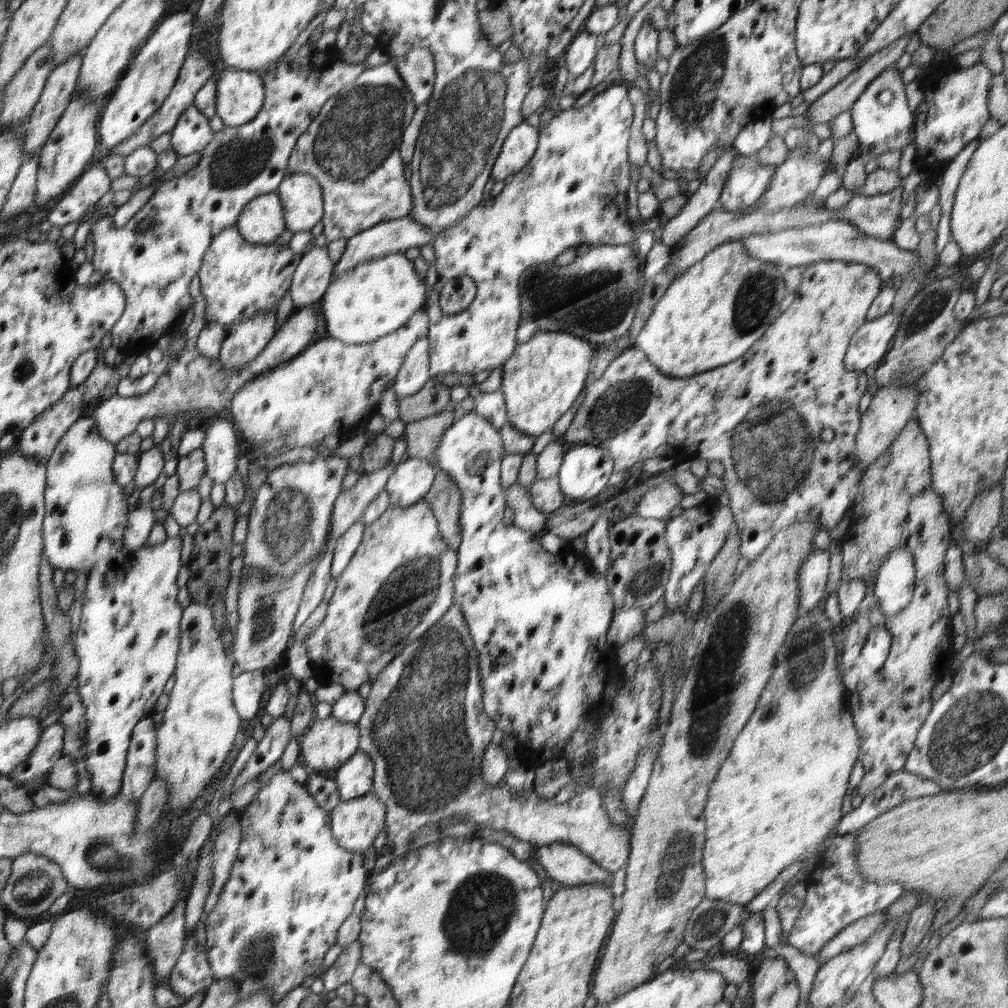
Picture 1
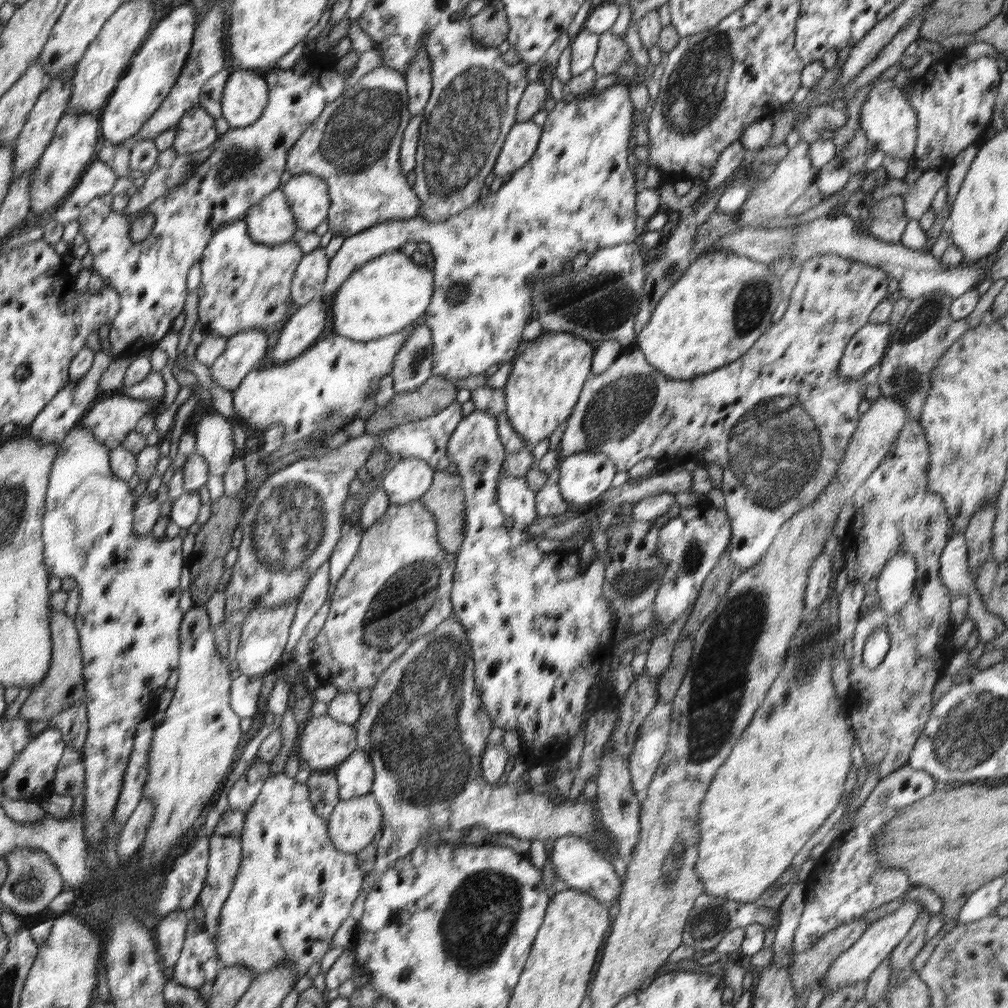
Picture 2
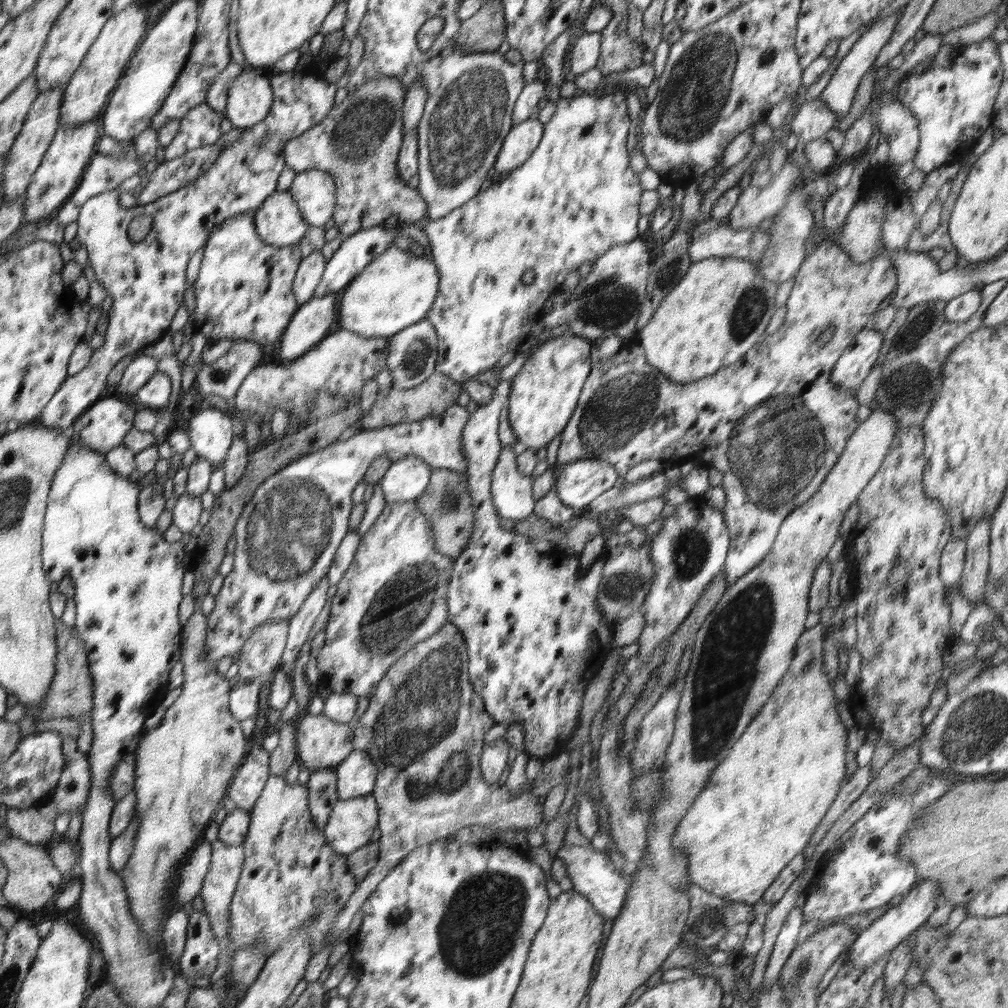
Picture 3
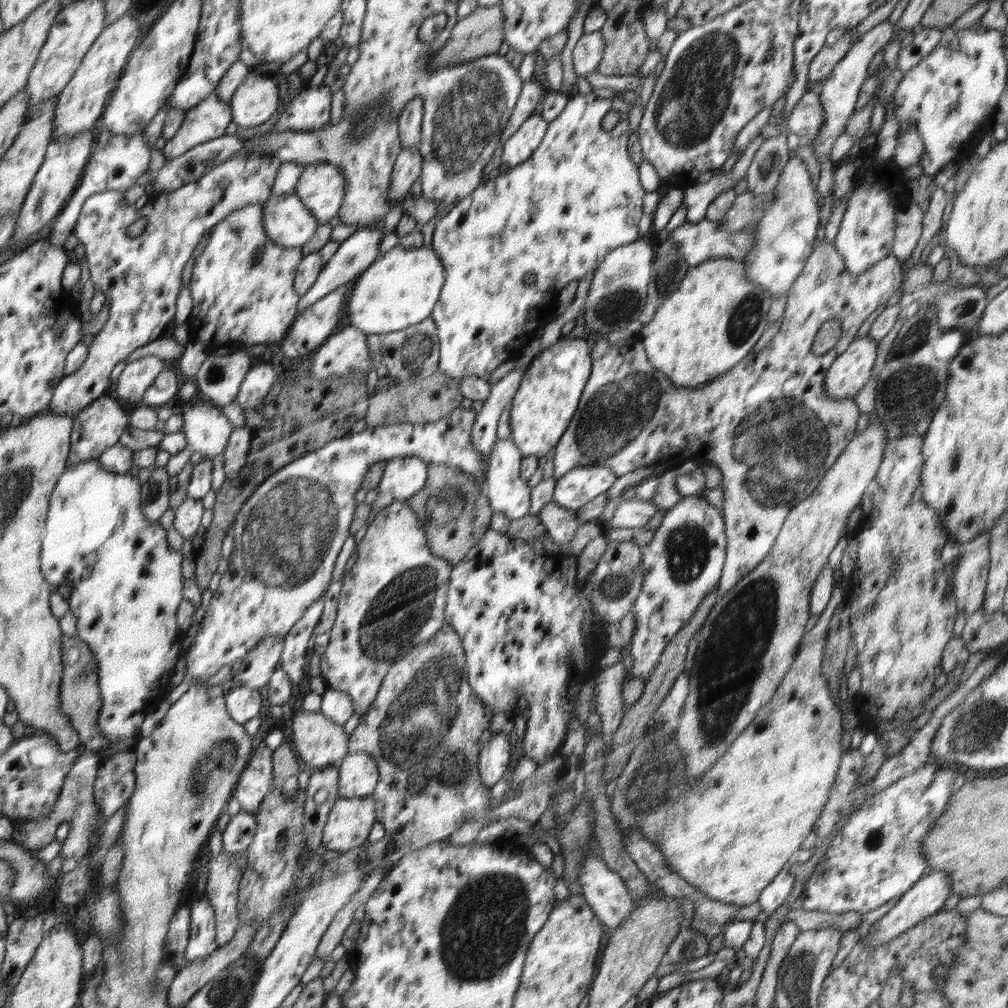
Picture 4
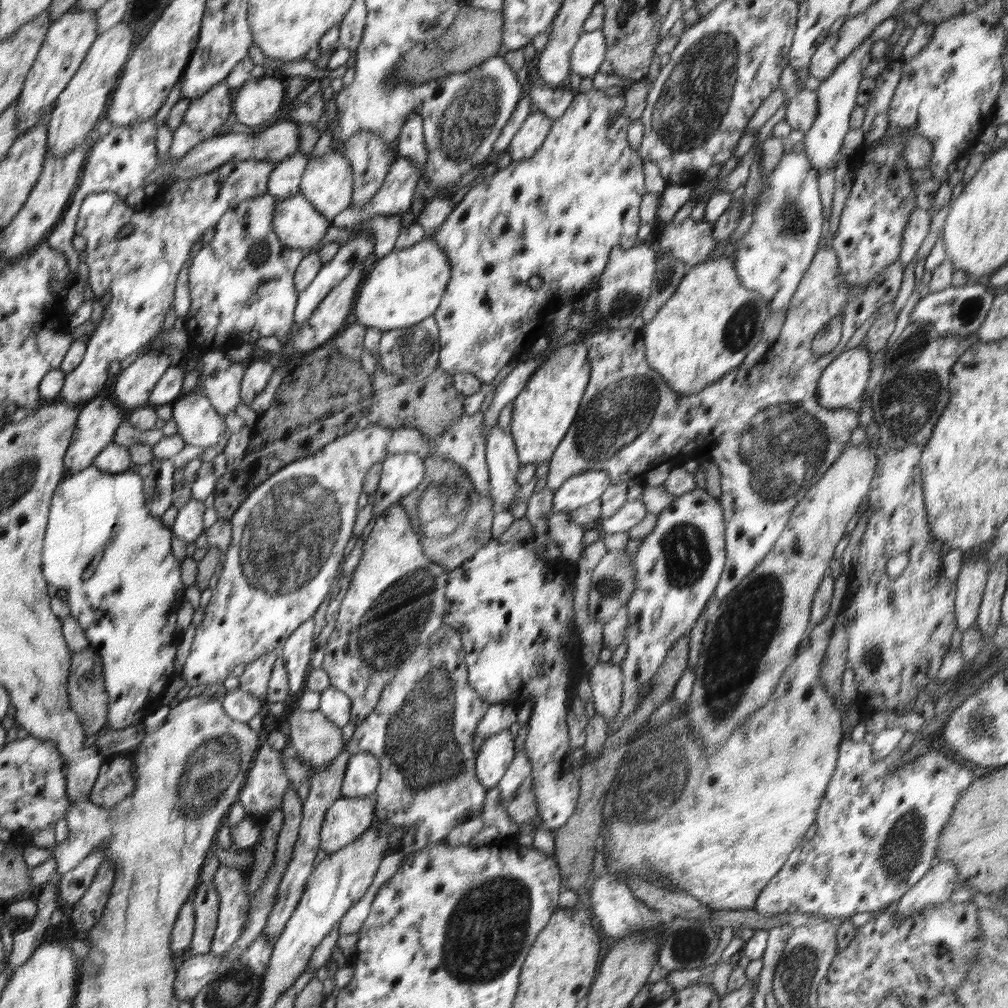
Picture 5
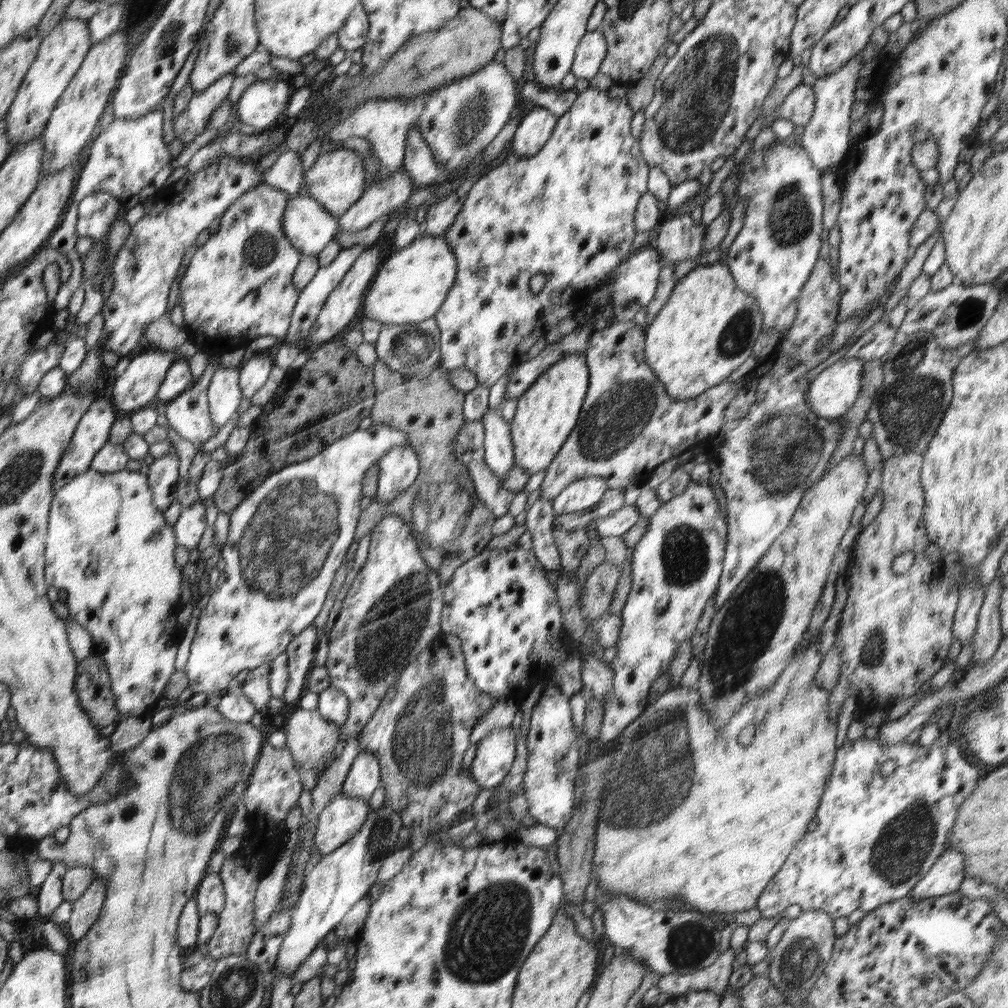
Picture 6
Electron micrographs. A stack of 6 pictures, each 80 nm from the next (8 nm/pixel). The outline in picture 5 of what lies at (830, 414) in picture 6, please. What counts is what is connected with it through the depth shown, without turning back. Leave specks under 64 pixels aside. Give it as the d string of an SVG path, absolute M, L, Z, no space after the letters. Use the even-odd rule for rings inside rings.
M862 344L840 353L822 371L817 384L820 408L840 410L856 405L866 390L871 355Z

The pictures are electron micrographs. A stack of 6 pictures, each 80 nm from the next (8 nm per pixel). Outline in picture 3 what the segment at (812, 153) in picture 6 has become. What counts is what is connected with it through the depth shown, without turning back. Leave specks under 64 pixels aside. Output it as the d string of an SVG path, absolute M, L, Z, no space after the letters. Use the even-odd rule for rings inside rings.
M897 12L893 13L866 28L862 36L858 38L848 54L846 54L842 62L840 62L838 69L834 72L826 88L822 91L820 96L821 101L829 107L832 112L835 112L837 116L837 124L835 124L833 128L838 129L838 124L848 114L852 106L852 100L854 96L856 96L856 89L858 88L858 84L860 84L860 80L862 80L862 77L868 72L868 69L872 67L878 54L880 54L884 45L890 40L900 15L901 14Z

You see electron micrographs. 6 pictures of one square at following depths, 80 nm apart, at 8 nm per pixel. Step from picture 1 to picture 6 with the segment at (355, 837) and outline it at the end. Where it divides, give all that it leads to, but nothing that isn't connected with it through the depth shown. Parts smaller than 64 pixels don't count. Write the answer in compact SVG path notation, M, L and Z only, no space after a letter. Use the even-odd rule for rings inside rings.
M335 796L319 814L315 830L315 848L322 856L347 843L367 819L369 799Z

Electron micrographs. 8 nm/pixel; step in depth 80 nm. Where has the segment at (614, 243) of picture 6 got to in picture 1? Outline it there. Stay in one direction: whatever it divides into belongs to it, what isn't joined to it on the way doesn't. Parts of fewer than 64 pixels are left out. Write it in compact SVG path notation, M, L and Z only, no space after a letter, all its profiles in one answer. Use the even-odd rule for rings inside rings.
M618 84L607 87L605 91L602 91L584 107L580 109L574 109L574 105L568 109L559 109L558 112L551 118L548 124L539 131L539 141L537 144L537 149L533 154L533 157L528 161L528 164L524 165L524 168L517 172L512 181L508 184L500 184L498 189L494 193L492 199L488 201L480 202L475 208L470 210L470 213L464 218L459 220L458 224L453 224L445 230L439 230L439 232L433 232L427 226L410 219L409 217L402 217L399 219L389 220L383 223L375 224L366 230L356 234L351 239L347 239L347 245L342 257L339 262L335 264L333 268L333 273L331 274L331 282L337 279L337 276L344 274L345 272L351 271L357 264L363 263L364 261L370 259L382 258L383 256L405 253L408 248L413 246L422 247L426 244L432 244L435 250L436 258L438 264L436 264L437 272L437 282L432 288L432 293L430 294L430 299L428 299L427 307L424 308L428 313L429 318L429 331L427 334L427 339L429 340L429 373L432 378L442 373L457 372L463 374L478 374L482 370L494 370L500 367L503 362L515 351L518 341L516 341L516 330L518 330L518 324L520 318L522 318L522 309L520 306L521 293L520 293L520 282L519 278L522 272L526 271L527 268L538 266L542 263L553 264L554 260L559 254L562 254L566 248L580 246L583 243L588 244L590 247L595 247L598 245L621 245L633 243L636 240L637 234L633 230L631 221L628 218L628 186L630 186L630 169L629 169L629 156L627 155L629 136L631 135L631 126L633 123L634 107L632 102L628 98L628 88L625 85ZM459 276L469 276L474 279L477 286L477 296L472 301L472 304L468 306L466 310L462 312L451 312L447 314L442 312L441 306L439 305L439 298L441 295L441 290L443 286Z

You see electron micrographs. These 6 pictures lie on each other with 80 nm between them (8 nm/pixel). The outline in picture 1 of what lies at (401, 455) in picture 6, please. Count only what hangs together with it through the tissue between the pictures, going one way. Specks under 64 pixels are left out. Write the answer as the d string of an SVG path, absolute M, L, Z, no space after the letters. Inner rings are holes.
M409 457L392 473L385 490L390 494L390 504L407 507L425 497L432 489L438 470L426 460Z

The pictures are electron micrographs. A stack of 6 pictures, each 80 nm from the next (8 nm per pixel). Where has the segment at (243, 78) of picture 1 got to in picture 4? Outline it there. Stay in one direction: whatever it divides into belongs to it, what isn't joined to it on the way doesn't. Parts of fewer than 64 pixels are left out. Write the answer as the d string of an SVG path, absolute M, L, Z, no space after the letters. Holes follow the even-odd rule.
M248 74L229 100L232 122L242 128L266 122L278 106L279 86L268 76Z

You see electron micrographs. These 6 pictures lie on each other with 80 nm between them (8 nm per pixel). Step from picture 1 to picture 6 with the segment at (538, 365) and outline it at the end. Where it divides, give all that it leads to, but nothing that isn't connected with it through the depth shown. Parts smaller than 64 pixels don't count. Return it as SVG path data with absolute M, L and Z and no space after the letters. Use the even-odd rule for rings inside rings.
M573 352L552 363L524 394L518 397L511 421L514 467L524 468L529 475L544 471L574 430L589 385L585 355Z

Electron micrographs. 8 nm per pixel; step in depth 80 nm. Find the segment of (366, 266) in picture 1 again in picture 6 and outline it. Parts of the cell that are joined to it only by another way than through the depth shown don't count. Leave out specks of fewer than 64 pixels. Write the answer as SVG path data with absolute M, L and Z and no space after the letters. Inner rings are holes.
M423 233L417 236L406 248L391 250L389 256L378 269L367 293L365 294L360 315L372 320L379 320L382 324L420 323L433 317L444 302L448 291L452 288L456 278L457 262L450 245L438 235Z

